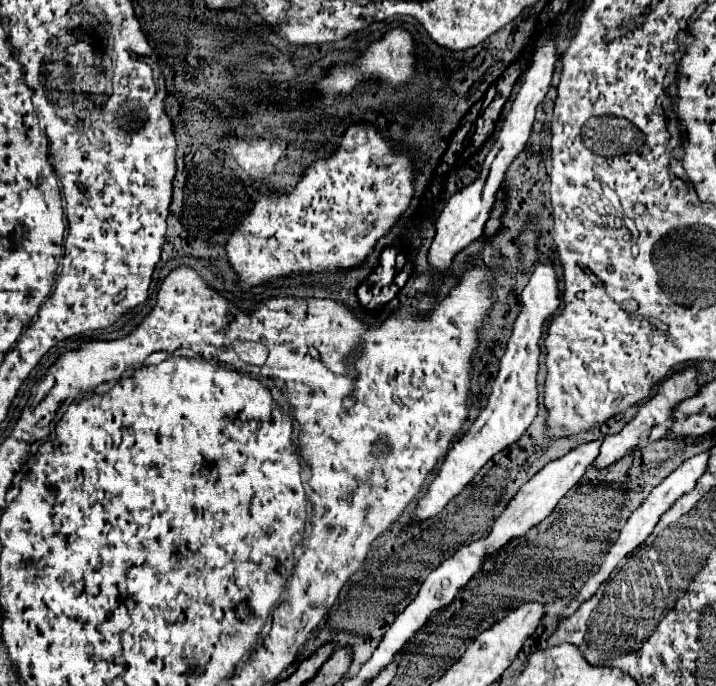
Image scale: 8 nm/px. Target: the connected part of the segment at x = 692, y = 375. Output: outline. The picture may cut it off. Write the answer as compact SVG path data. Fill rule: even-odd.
M692 367L692 369L686 369L686 371L682 371L682 373L674 373L672 377L668 377L668 379L658 387L656 395L654 395L652 399L648 399L646 403L640 405L636 417L634 417L630 423L626 423L620 433L608 435L608 437L602 439L600 453L598 453L598 457L594 459L592 467L594 467L594 469L606 469L606 467L618 463L618 461L620 461L624 455L628 455L630 451L644 449L646 445L650 445L650 443L654 443L654 441L666 437L666 433L668 433L670 425L672 425L672 417L670 417L670 415L672 415L672 409L674 409L682 399L696 395L696 391L698 391L696 377L698 377L698 371L696 371L694 367Z

